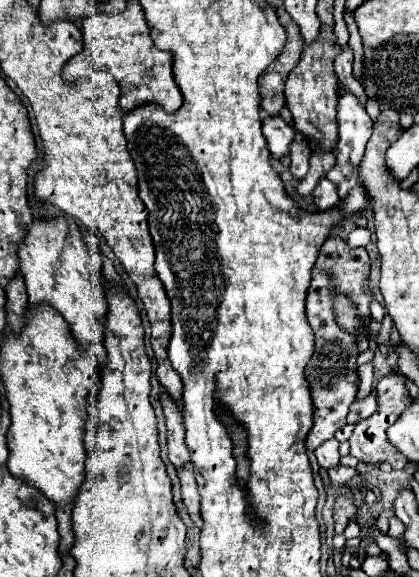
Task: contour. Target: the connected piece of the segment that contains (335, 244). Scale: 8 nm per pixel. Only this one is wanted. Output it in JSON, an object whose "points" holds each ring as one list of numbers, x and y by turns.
{"points":[[329,238,321,246,321,252,312,268,311,286,307,292,307,320,315,332,315,350,305,368,305,378,309,382,311,398,313,398,313,426,307,434,305,446,315,450,325,440,333,438,333,434,347,424,347,412,351,402,359,392,357,384,357,356,359,342,355,334,345,334,337,324,337,316,333,310,333,298,337,294,347,296,355,308,357,318,365,324,371,320,369,298,363,294,363,282,369,276,369,256,365,248,351,248,343,238]]}

